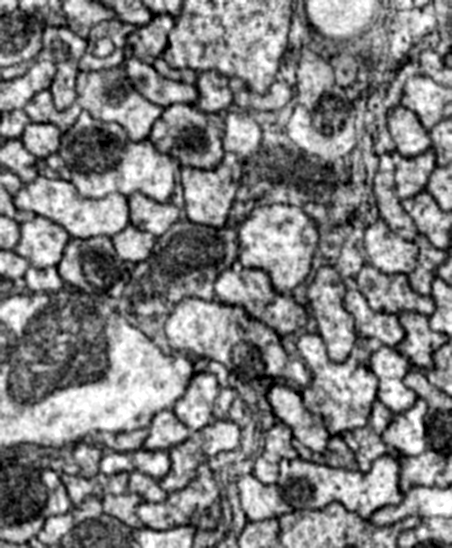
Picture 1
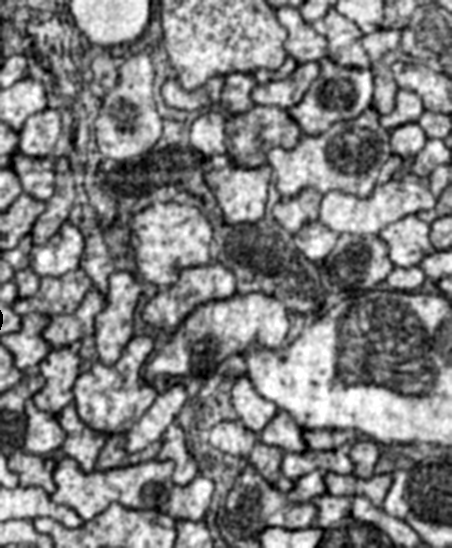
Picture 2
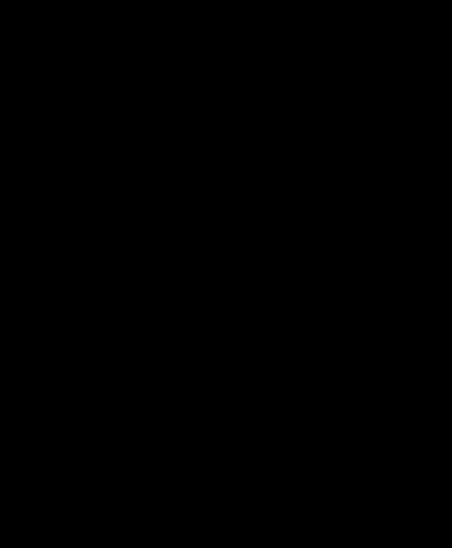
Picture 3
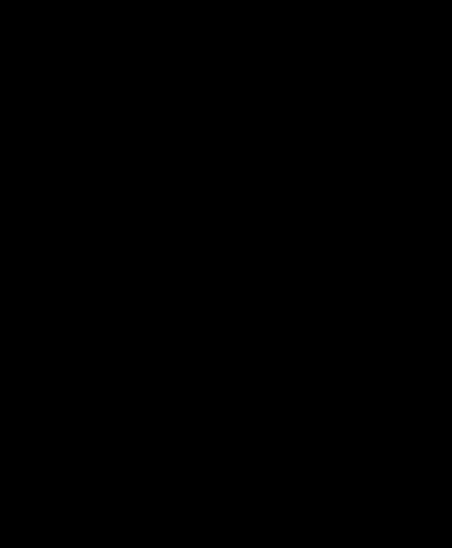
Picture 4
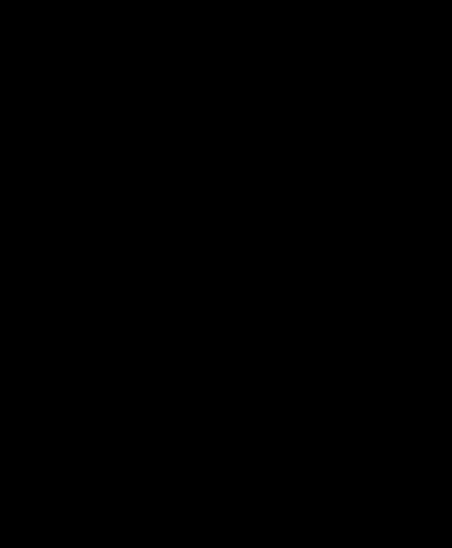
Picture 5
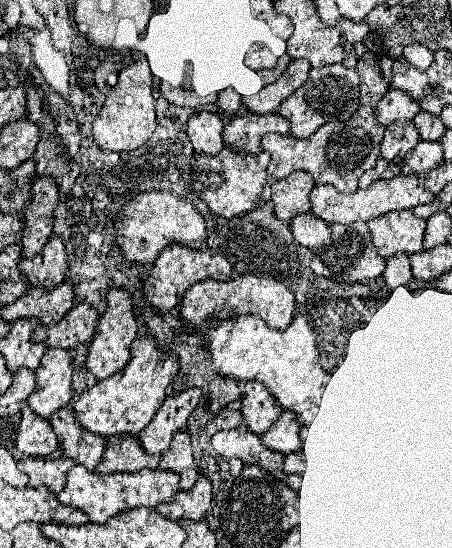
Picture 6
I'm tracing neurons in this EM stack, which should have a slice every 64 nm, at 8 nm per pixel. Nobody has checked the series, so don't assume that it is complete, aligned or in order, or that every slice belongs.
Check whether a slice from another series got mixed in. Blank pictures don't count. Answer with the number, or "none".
none

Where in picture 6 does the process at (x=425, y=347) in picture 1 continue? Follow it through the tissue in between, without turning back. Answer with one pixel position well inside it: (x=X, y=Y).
(x=18, y=352)

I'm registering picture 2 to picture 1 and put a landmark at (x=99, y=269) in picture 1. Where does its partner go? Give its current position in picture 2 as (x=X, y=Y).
(x=352, y=269)

